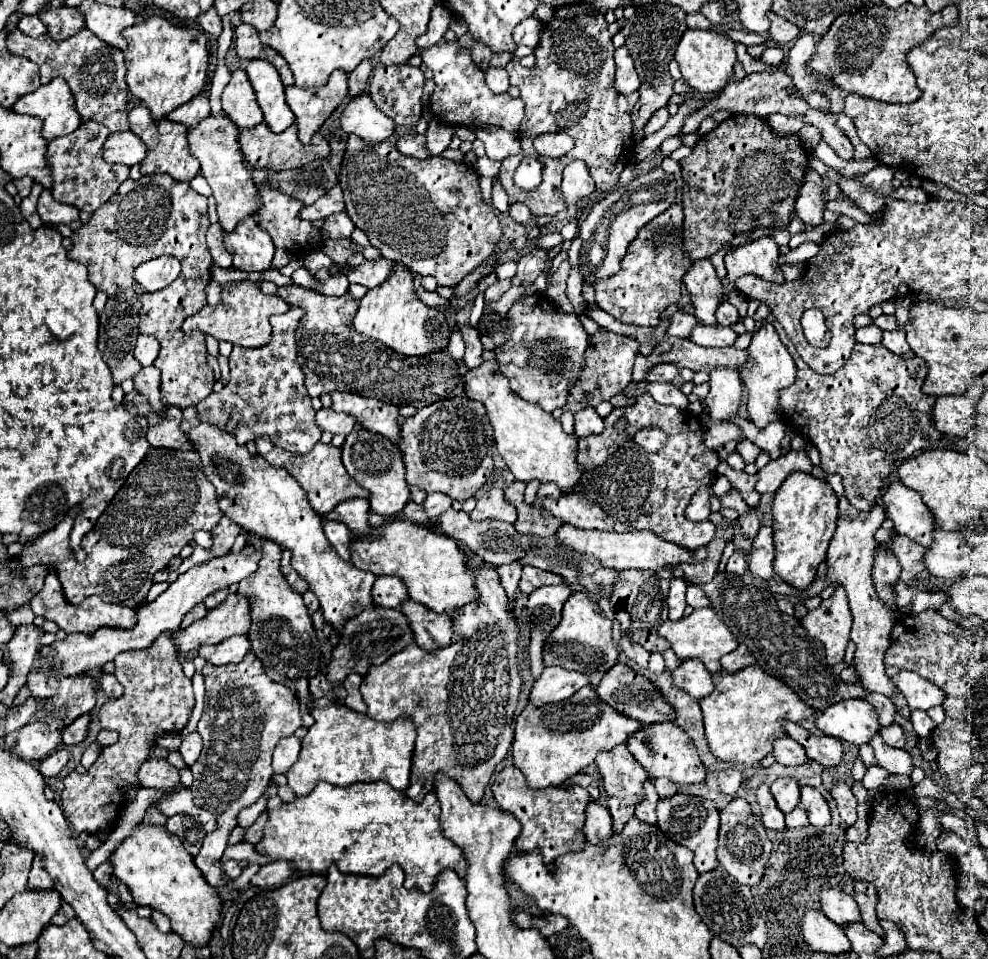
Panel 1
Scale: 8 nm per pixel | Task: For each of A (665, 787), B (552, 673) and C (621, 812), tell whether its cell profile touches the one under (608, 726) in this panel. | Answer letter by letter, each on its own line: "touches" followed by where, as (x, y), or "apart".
A: apart
B: touches (558, 701)
C: touches (608, 749)

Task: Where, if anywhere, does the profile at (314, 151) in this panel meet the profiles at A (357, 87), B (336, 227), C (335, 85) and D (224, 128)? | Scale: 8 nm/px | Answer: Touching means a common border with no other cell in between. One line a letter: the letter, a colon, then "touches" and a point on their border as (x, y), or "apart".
A: apart
B: apart
C: touches (298, 137)
D: touches (240, 147)

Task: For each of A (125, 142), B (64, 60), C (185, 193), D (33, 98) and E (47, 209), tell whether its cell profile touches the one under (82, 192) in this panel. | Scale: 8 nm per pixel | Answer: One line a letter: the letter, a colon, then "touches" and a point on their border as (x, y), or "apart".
A: touches (107, 162)
B: touches (98, 122)
C: touches (113, 194)
D: touches (66, 134)
E: touches (62, 202)

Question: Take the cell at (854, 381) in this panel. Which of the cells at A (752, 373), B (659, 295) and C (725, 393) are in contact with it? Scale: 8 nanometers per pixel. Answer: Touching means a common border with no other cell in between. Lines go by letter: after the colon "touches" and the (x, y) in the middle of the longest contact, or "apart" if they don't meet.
A: touches (795, 374)
B: apart
C: apart

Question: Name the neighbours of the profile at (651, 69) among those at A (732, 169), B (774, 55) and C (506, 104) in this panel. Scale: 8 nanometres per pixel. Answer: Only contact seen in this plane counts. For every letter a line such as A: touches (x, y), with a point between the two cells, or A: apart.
A: apart
B: apart
C: apart

